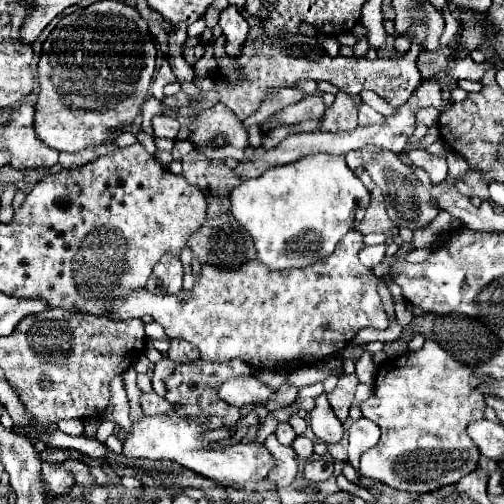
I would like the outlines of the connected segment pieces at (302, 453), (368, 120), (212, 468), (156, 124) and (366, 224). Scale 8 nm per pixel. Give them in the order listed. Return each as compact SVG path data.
M298 436L298 438L294 440L292 448L294 448L296 458L298 458L300 462L306 462L306 460L310 460L310 458L314 456L314 446L312 446L312 440L310 440L310 438L306 438L306 436Z
M360 104L360 108L358 108L358 112L360 112L360 116L358 116L358 124L360 126L372 126L372 124L382 124L382 122L386 122L386 118L382 116L382 114L378 114L374 108L370 108L368 104Z
M170 412L166 416L144 416L140 422L134 422L132 436L124 442L124 456L128 458L150 458L150 460L174 460L180 466L210 478L222 486L236 486L242 488L248 482L258 482L266 478L266 474L274 468L274 458L266 450L266 446L258 444L236 444L236 446L212 446L202 440L202 432L206 432L202 426L198 426L196 420L192 418L180 418L176 412Z
M166 114L154 116L152 118L152 128L154 128L154 136L162 136L162 138L176 138L180 132L180 124L176 118L170 118Z
M376 186L372 190L372 202L366 208L366 218L362 224L356 224L356 230L362 234L370 234L370 232L388 232L394 228L394 222L388 218L386 214L386 200L382 190Z

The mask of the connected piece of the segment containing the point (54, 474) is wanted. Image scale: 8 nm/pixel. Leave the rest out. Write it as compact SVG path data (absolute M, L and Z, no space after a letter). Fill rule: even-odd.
M42 462L42 478L46 486L58 496L66 494L74 486L74 476L68 470L64 470L60 464Z

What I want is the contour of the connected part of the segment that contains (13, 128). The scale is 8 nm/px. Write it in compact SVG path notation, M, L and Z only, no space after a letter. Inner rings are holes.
M22 104L14 112L14 120L4 128L6 130L6 148L12 154L10 166L16 170L28 168L50 168L58 164L58 152L42 146L34 134L34 106Z

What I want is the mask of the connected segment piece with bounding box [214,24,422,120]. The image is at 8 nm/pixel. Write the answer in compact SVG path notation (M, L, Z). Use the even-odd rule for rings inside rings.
M256 24L248 34L248 40L244 44L240 58L234 60L228 54L224 54L222 36L216 38L214 52L216 52L216 60L218 60L216 74L220 74L222 78L238 78L240 74L246 74L244 82L238 82L234 86L222 84L222 86L214 88L220 92L222 102L230 110L234 110L234 114L240 120L246 120L260 108L266 88L288 88L302 78L310 78L316 82L326 80L326 82L338 86L338 90L346 92L346 94L360 94L362 90L372 90L392 106L404 104L410 98L410 94L418 88L418 84L422 82L420 70L416 68L416 58L420 54L420 46L414 39L411 40L410 50L404 58L394 58L394 60L388 60L388 58L368 60L368 58L354 58L354 56L352 58L342 58L342 56L330 58L326 54L326 50L318 44L318 40L312 36L296 34L296 36L290 36L290 38L278 42L276 38L266 38L262 24ZM236 64L240 64L242 68L234 70Z

